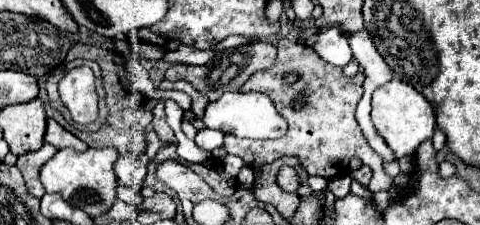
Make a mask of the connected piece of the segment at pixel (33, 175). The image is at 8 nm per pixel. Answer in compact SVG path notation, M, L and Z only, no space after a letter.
M43 143L43 147L39 151L33 151L33 153L25 153L17 159L17 167L19 171L23 173L23 179L25 179L25 185L27 185L27 191L33 195L33 197L43 197L45 191L43 191L43 185L39 181L39 169L57 153L55 147L51 147L49 143Z

